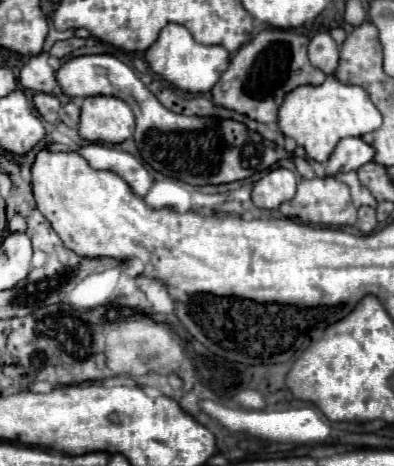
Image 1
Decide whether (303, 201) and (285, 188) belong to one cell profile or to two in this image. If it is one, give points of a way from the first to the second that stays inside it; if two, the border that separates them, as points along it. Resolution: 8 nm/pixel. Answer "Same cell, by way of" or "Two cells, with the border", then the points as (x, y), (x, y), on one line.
Two cells, with the border (276, 212), (276, 210), (284, 202), (289, 202), (296, 195), (297, 183), (299, 180)

